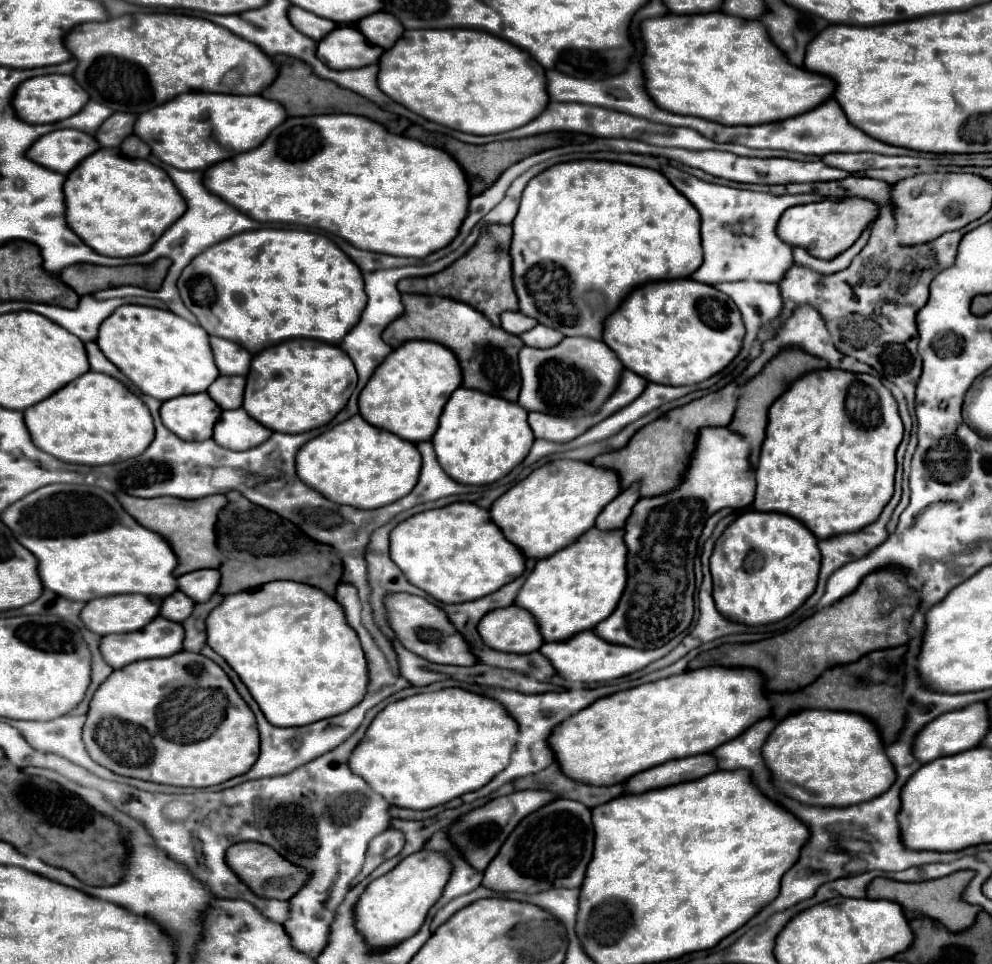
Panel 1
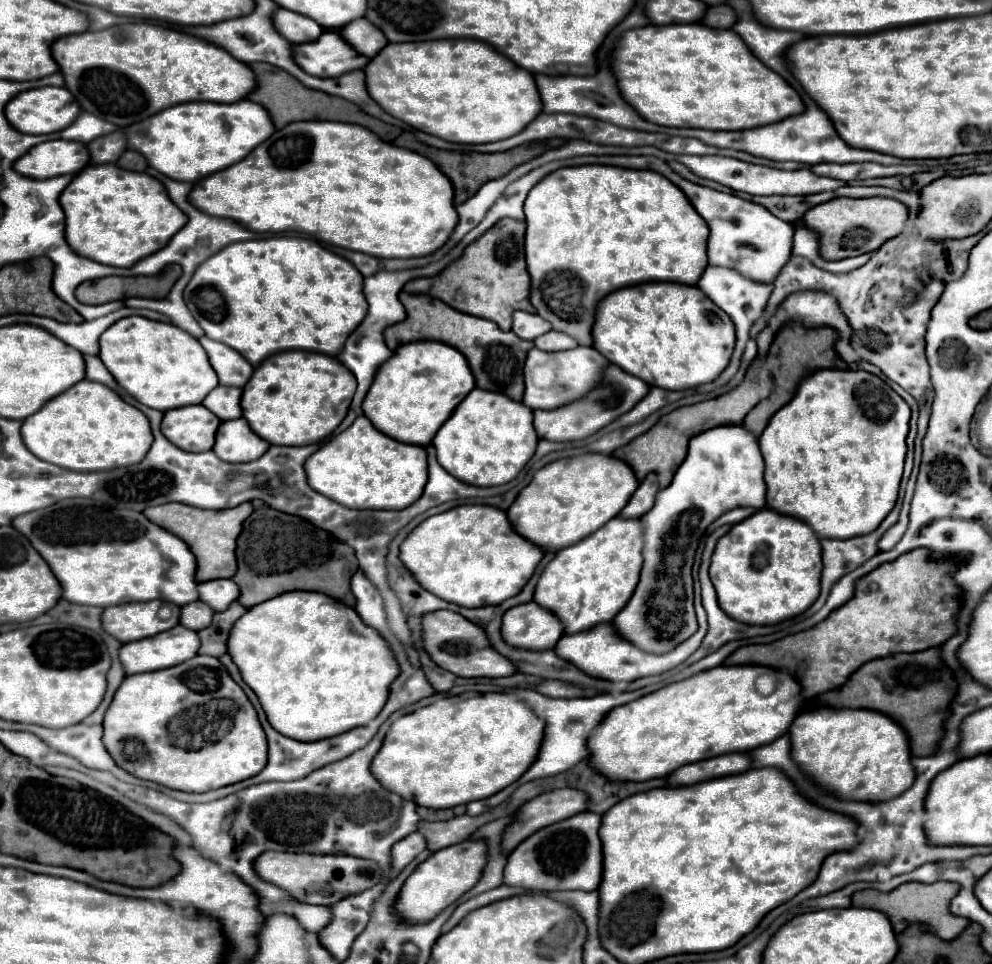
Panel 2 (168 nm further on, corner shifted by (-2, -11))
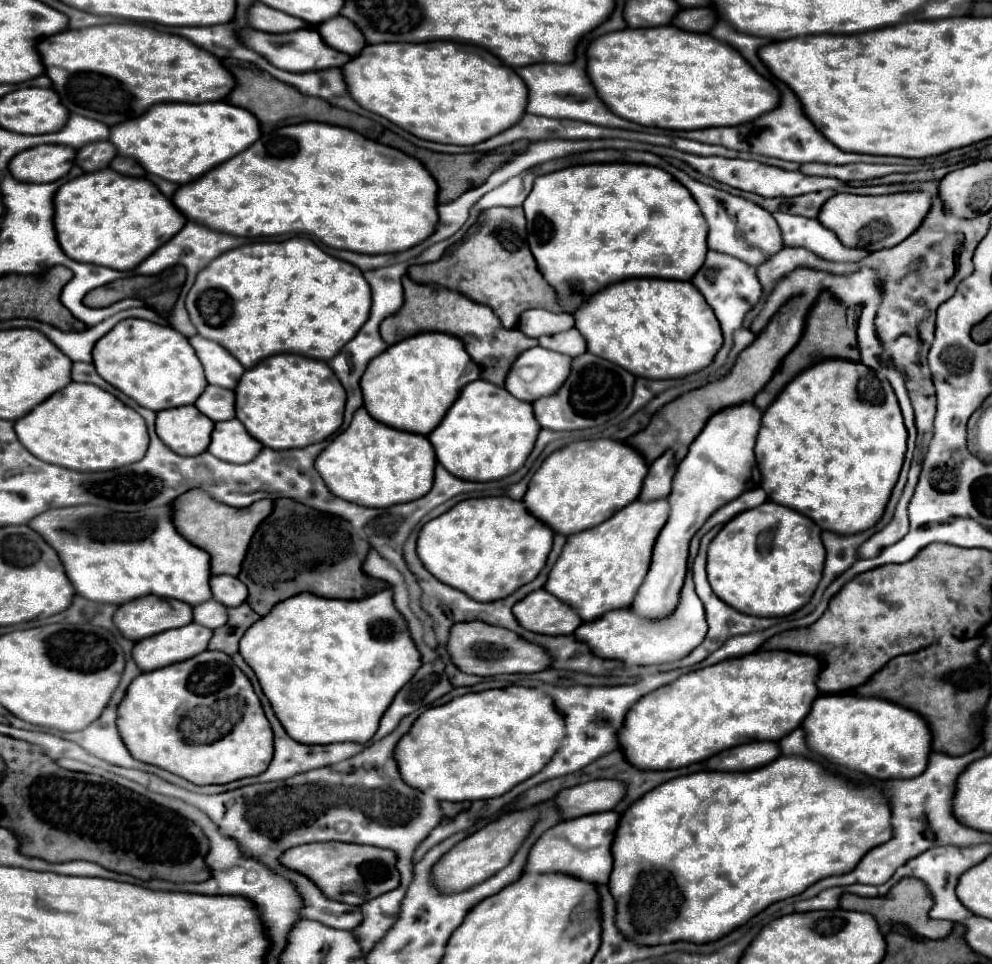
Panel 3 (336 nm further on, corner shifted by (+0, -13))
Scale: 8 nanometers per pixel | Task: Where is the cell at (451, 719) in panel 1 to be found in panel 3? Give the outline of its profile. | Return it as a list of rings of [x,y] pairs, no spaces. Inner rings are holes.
[[[508,686],[500,690],[470,692],[454,698],[444,706],[426,710],[414,722],[412,730],[398,742],[396,762],[406,784],[438,800],[488,800],[506,794],[516,784],[538,774],[554,756],[564,736],[564,718],[562,714],[558,714],[558,710],[554,710],[554,702],[550,696],[536,688]]]

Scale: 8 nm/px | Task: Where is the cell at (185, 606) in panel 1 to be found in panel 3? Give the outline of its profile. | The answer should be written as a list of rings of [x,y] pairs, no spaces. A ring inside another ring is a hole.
[[[218,600],[202,602],[200,606],[194,606],[194,622],[212,630],[224,626],[228,622],[228,608],[222,606]]]

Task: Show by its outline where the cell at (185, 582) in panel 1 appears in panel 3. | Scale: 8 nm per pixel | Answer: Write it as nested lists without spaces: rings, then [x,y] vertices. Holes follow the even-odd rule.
[[[212,576],[210,580],[214,600],[224,606],[238,606],[248,598],[248,588],[234,576]]]

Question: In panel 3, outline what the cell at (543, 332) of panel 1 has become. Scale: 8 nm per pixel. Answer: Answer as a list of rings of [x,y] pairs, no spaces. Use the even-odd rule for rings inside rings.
[[[570,328],[566,332],[560,332],[554,336],[540,336],[538,342],[540,342],[540,346],[544,346],[548,350],[554,350],[554,352],[560,352],[560,354],[566,354],[572,358],[586,352],[586,340],[582,338],[582,334],[578,334],[576,328]]]

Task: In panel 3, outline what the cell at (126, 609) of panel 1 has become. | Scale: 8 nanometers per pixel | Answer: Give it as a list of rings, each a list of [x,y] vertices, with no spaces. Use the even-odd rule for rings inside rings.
[[[154,594],[146,596],[146,598],[136,598],[134,602],[126,602],[114,614],[116,628],[122,632],[122,636],[126,636],[132,642],[138,642],[142,638],[160,634],[160,632],[170,630],[170,628],[186,626],[190,622],[192,622],[192,606],[186,606],[186,602],[178,602],[178,600],[154,598]]]

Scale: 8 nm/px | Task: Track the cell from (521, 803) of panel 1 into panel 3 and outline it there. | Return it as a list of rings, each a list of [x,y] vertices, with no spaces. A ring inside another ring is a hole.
[[[592,780],[562,790],[556,802],[564,818],[578,818],[594,812],[612,810],[626,796],[626,784],[620,780]]]

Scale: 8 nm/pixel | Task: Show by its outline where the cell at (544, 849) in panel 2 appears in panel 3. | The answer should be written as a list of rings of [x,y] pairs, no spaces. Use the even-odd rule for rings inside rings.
[[[616,812],[588,814],[588,816],[560,822],[558,826],[544,832],[538,838],[538,842],[532,846],[524,872],[534,872],[534,874],[564,872],[564,874],[572,874],[592,884],[606,884],[612,872],[610,846],[614,842],[618,822],[620,822],[620,814]]]

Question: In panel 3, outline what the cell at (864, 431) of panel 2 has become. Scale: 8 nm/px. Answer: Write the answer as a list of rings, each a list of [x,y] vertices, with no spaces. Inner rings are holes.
[[[842,358],[822,360],[794,376],[776,402],[764,410],[756,438],[756,460],[768,498],[812,518],[822,530],[838,534],[856,534],[872,528],[882,518],[898,480],[904,452],[906,428],[890,382],[862,362]]]

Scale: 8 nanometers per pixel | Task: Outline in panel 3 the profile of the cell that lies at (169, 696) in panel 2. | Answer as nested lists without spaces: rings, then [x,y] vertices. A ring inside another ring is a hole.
[[[202,652],[190,660],[142,672],[118,706],[118,730],[130,754],[194,784],[228,784],[262,774],[274,756],[274,734],[246,674],[222,652]]]

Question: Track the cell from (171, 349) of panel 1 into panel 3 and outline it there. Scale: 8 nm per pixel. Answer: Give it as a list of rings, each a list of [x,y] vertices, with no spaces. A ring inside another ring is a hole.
[[[128,318],[118,322],[96,342],[92,356],[96,372],[106,382],[154,412],[194,404],[198,394],[202,394],[208,384],[202,374],[202,364],[198,362],[188,338],[172,326],[160,326],[148,320]]]

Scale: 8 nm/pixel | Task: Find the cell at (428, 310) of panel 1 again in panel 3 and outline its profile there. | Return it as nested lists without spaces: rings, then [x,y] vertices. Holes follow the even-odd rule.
[[[404,276],[404,304],[396,314],[382,320],[380,336],[386,344],[396,344],[404,336],[420,334],[420,330],[446,332],[462,338],[466,344],[466,352],[474,362],[478,362],[478,366],[482,366],[482,378],[496,386],[504,386],[504,378],[520,352],[538,346],[536,338],[528,338],[518,328],[504,328],[502,322],[498,322],[494,310],[488,310],[488,306],[470,302],[470,298],[454,290],[446,290],[436,284],[416,284],[408,276]]]

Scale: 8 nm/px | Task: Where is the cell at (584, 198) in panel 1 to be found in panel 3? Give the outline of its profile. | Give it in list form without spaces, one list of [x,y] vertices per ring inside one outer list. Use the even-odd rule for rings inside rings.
[[[630,162],[568,166],[538,176],[524,200],[528,220],[528,244],[544,280],[554,286],[560,304],[574,314],[592,294],[626,278],[670,278],[692,280],[706,258],[708,226],[692,194],[668,172]]]

